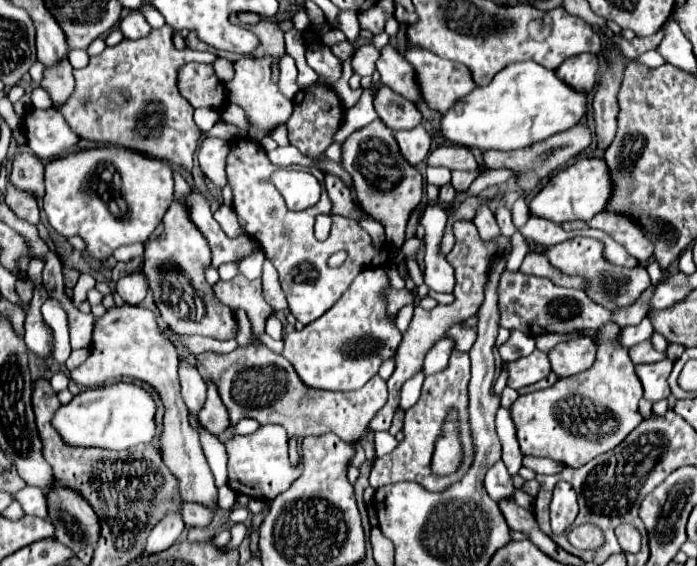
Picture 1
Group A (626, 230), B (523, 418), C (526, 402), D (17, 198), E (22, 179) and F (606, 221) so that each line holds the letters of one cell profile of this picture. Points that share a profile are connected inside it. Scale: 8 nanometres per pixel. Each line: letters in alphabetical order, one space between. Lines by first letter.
A F
B C
D
E

